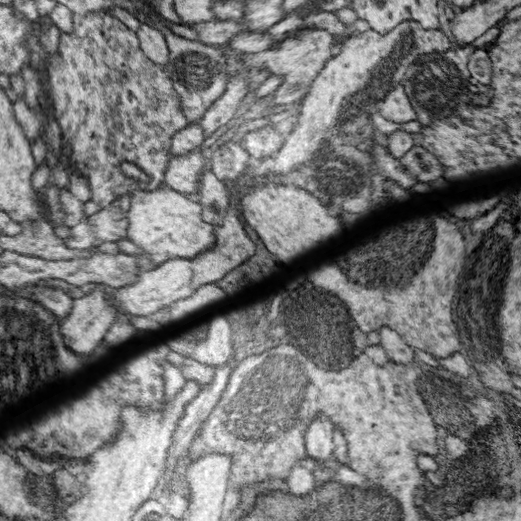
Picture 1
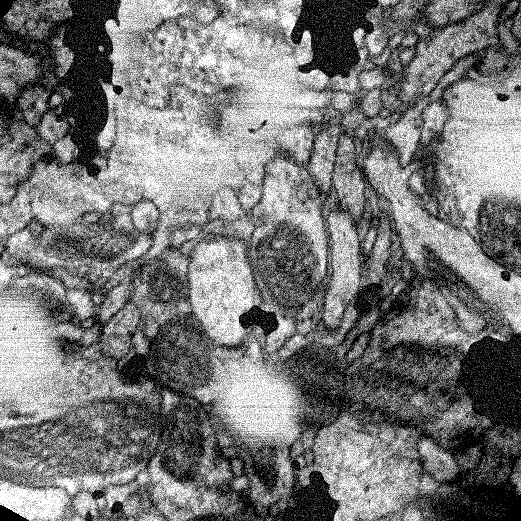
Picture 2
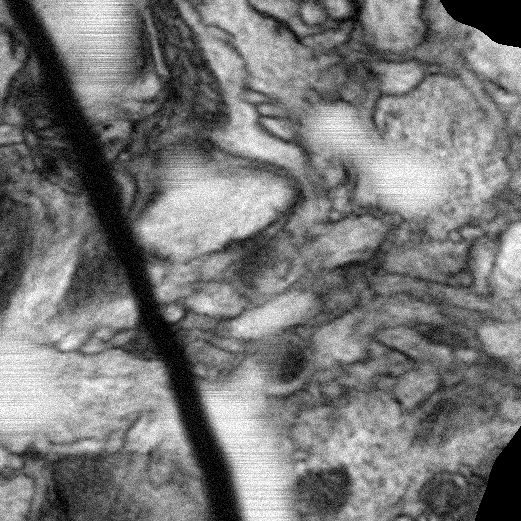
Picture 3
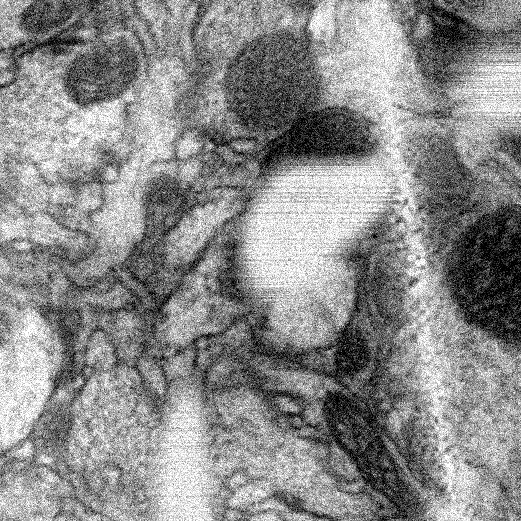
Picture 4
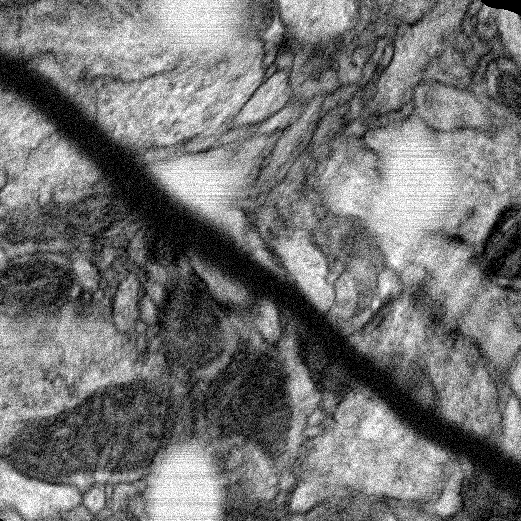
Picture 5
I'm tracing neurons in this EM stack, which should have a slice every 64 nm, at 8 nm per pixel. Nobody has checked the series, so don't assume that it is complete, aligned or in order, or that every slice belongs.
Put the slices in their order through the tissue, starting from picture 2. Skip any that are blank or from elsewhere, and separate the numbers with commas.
2, 5, 4, 3, 1

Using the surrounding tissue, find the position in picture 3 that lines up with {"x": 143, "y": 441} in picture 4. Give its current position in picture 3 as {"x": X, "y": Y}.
{"x": 417, "y": 142}

